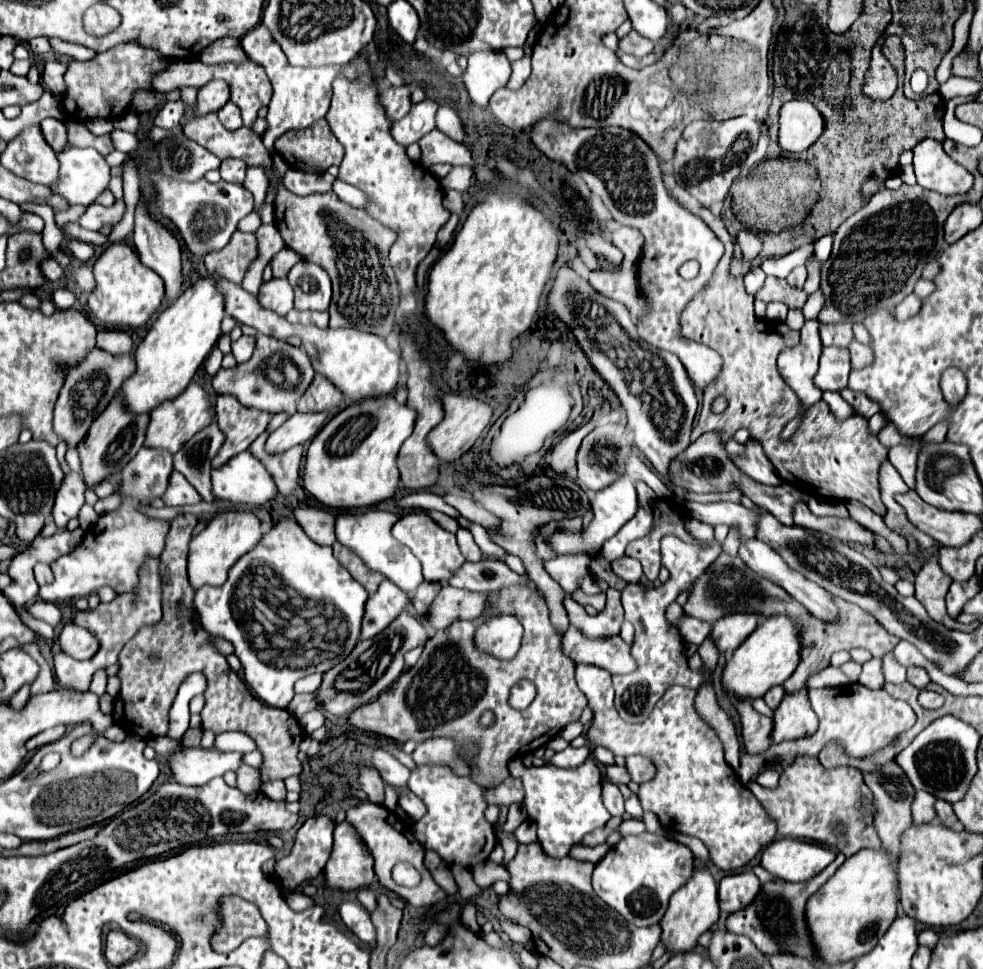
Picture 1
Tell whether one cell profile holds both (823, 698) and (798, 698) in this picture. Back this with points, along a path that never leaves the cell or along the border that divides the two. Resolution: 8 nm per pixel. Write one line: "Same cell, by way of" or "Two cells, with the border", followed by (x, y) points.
Two cells, with the border (774, 744), (799, 740), (802, 736), (816, 733), (819, 720), (815, 710), (812, 708), (811, 702), (808, 700), (807, 691)

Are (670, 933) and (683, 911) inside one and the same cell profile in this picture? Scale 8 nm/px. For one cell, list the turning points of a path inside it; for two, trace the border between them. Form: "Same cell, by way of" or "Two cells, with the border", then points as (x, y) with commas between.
Same cell, by way of (676, 925)

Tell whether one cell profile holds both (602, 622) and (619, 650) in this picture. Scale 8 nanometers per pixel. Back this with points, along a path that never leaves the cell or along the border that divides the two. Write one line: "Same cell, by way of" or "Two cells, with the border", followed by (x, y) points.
Two cells, with the border (570, 626), (579, 629), (579, 631), (581, 631), (583, 635), (595, 639), (608, 639), (609, 637), (620, 636)

